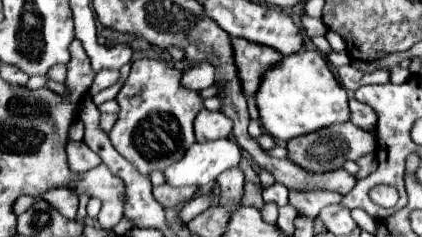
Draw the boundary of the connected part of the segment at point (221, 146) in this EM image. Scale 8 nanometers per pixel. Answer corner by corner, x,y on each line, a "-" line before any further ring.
232,139
194,143
178,163
164,169
164,177
172,187
206,187
214,183
220,173
236,167
240,159
240,147

